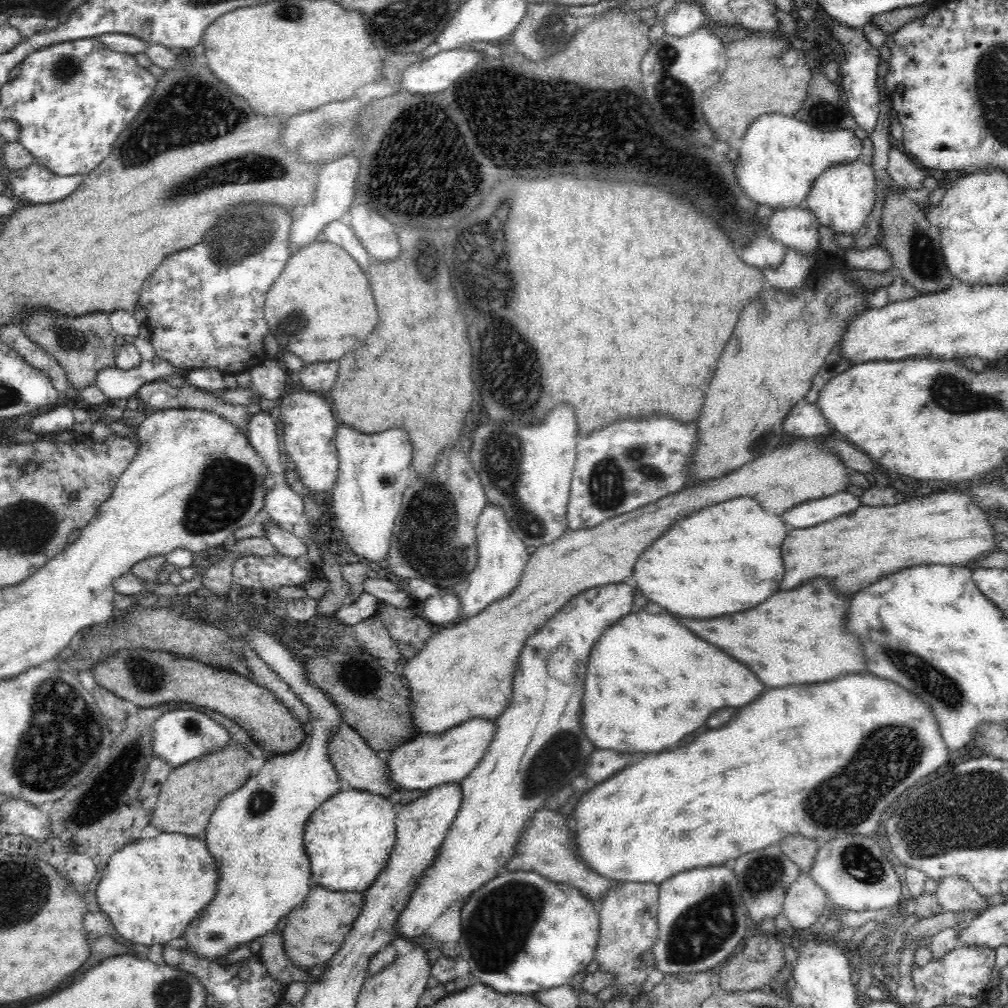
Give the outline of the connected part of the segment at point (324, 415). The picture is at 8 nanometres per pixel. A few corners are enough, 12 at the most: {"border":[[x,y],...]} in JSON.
{"border":[[327,396],[281,397],[284,446],[312,493],[331,492],[338,419]]}

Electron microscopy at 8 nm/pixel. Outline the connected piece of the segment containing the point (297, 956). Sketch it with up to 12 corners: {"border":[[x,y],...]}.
{"border":[[312,884],[281,931],[303,974],[336,954],[363,893]]}

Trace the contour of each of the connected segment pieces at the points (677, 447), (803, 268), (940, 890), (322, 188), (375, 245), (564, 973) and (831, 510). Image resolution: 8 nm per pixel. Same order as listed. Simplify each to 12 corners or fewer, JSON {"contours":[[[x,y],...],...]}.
{"contours":[[[616,420],[577,440],[568,529],[691,481],[696,422]],[[787,248],[780,266],[761,271],[766,285],[789,293],[803,285],[816,256]],[[958,876],[938,881],[943,910],[984,912],[987,898]],[[354,154],[324,163],[290,242],[308,246],[354,200]],[[366,204],[352,206],[349,225],[376,261],[394,260],[394,226]],[[536,872],[461,908],[459,956],[502,994],[572,983],[594,902]],[[846,490],[804,501],[780,517],[790,532],[856,510]]]}

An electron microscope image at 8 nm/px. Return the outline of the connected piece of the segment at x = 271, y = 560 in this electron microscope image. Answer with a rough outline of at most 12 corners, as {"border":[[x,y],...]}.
{"border":[[307,555],[292,559],[244,556],[232,564],[241,590],[274,594],[300,586],[316,568]]}

